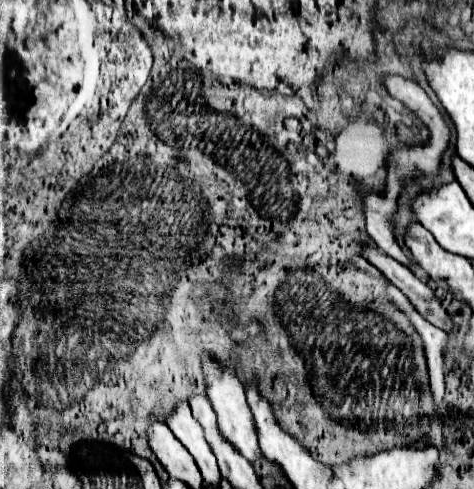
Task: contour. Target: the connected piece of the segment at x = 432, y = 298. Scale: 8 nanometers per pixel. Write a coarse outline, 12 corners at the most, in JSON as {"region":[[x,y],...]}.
{"region":[[379,248],[363,256],[407,296],[429,324],[453,330],[449,314],[427,284]]}

